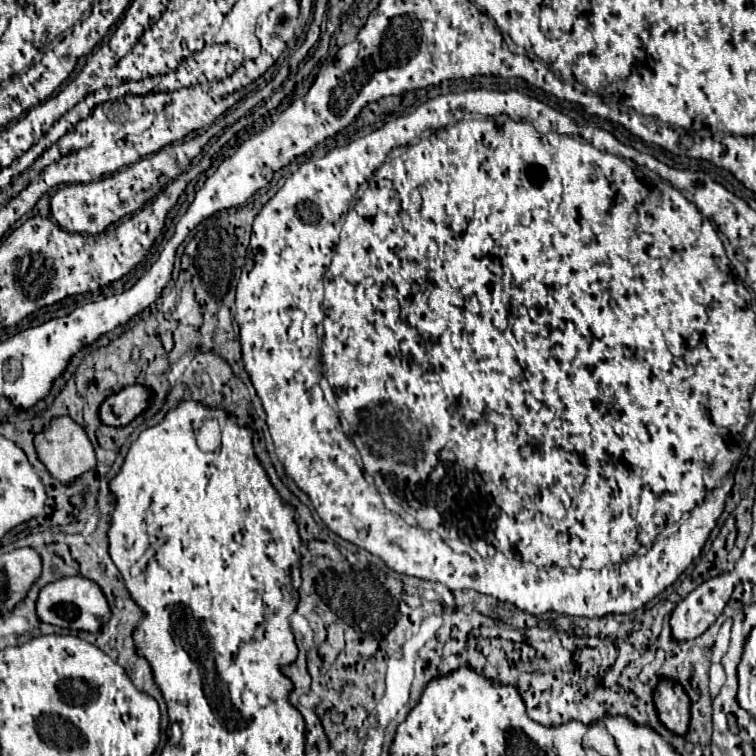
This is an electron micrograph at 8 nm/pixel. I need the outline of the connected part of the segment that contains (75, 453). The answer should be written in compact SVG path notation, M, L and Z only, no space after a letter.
M58 416L42 432L38 432L34 436L34 448L36 448L38 460L48 468L48 472L56 480L60 480L64 484L70 484L76 476L80 476L82 472L96 466L94 448L90 444L84 428L78 426L70 416Z

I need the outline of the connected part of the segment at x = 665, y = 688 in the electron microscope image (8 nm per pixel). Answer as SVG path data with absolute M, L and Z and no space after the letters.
M660 682L654 694L654 704L660 722L676 736L688 734L690 698L676 682Z

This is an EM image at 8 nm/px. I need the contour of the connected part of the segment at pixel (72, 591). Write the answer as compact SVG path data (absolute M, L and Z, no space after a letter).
M70 576L70 578L60 578L56 582L50 582L40 590L38 600L36 600L36 616L40 622L52 624L52 626L96 632L100 630L104 620L108 620L108 602L92 580Z

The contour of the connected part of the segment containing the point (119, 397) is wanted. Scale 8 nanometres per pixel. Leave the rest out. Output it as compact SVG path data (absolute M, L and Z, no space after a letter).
M126 386L100 404L98 418L106 426L126 426L148 406L148 398L150 392L144 386Z

